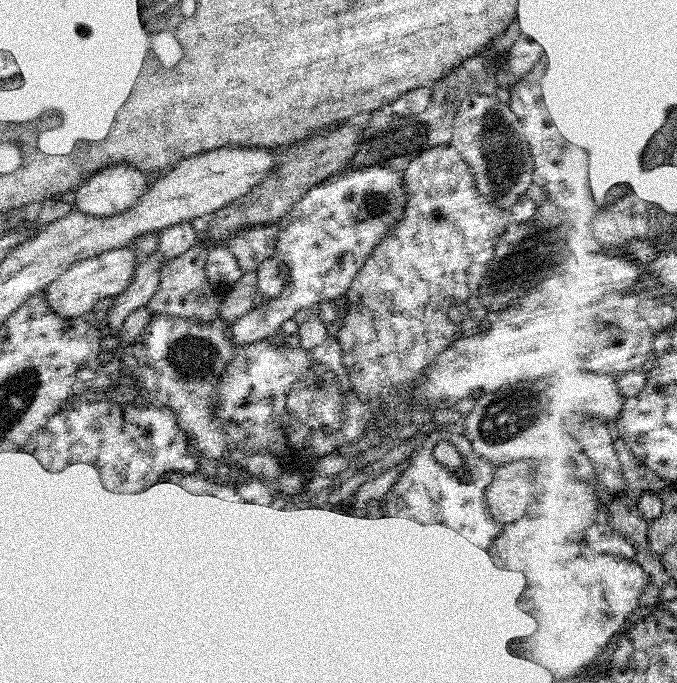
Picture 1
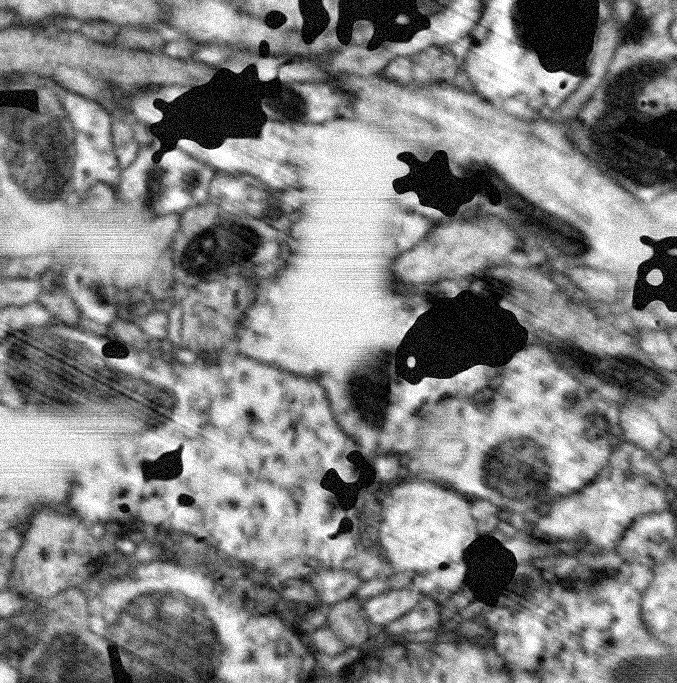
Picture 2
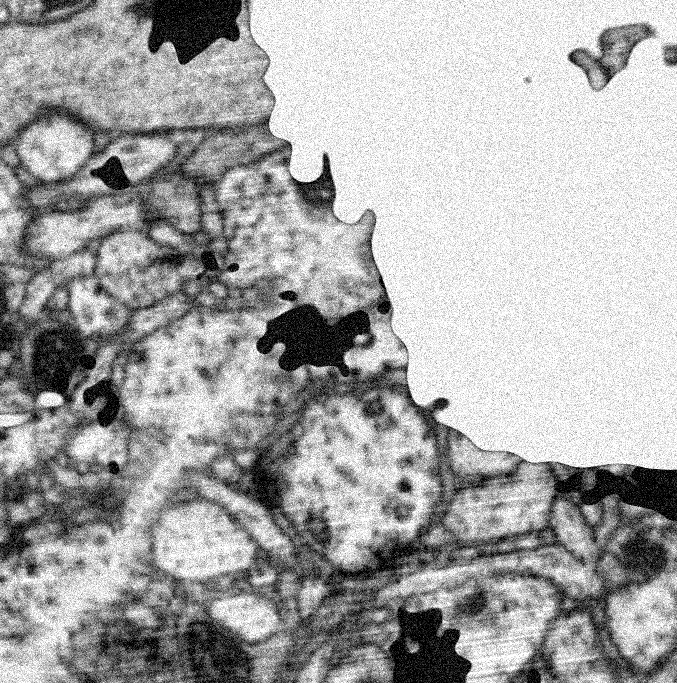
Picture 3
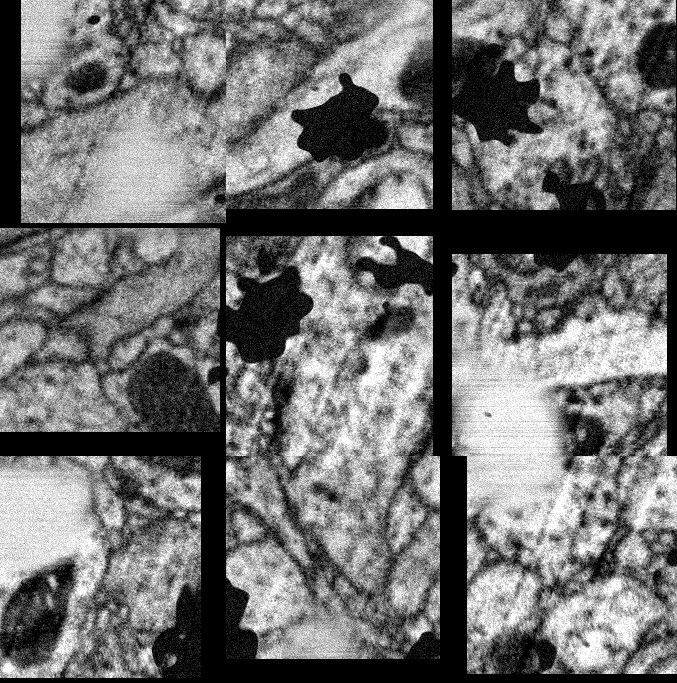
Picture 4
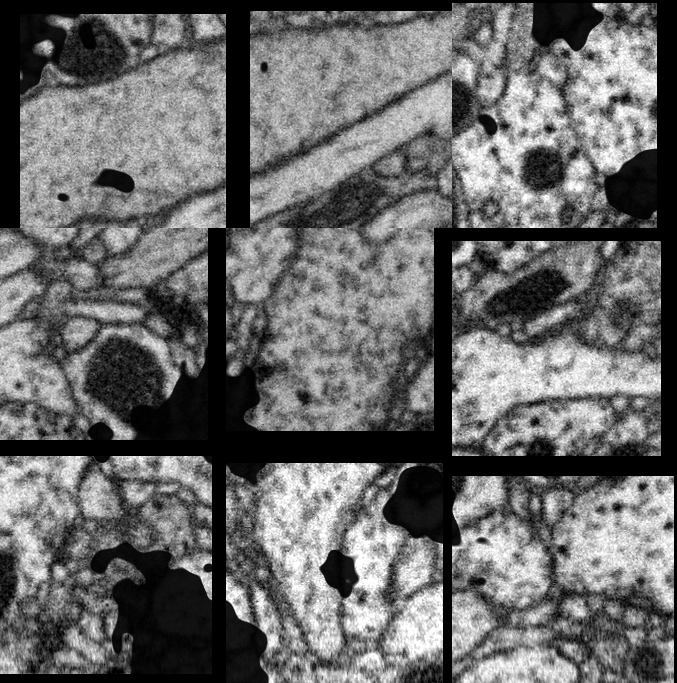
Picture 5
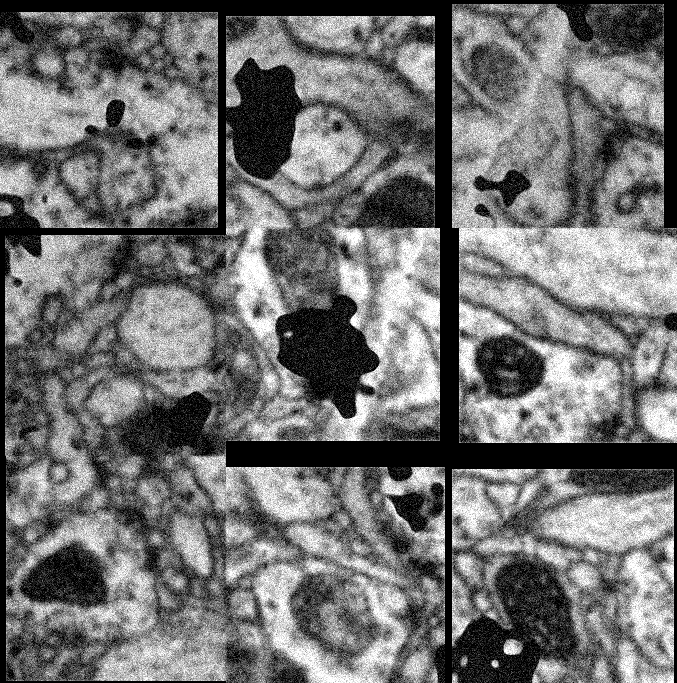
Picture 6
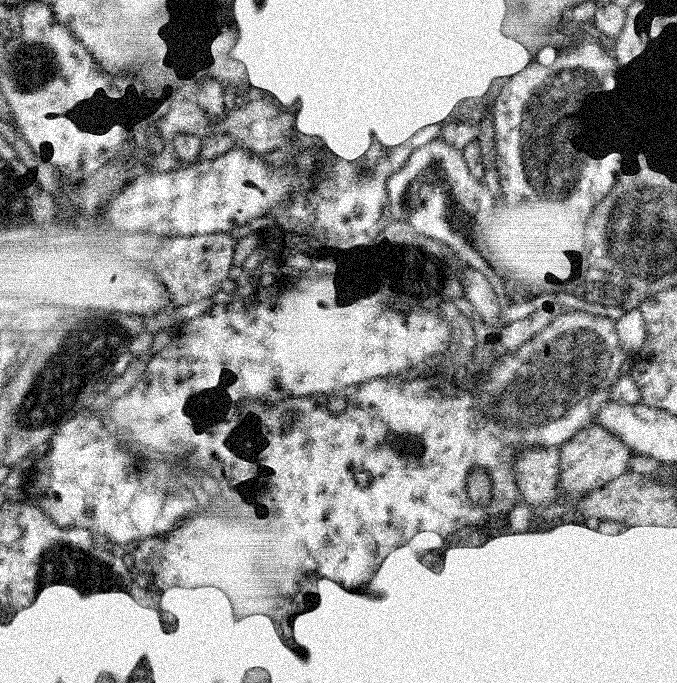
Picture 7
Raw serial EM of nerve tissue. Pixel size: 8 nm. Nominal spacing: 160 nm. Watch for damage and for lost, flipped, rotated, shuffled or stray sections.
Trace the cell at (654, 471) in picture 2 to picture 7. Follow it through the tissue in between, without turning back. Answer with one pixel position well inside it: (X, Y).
(48, 577)

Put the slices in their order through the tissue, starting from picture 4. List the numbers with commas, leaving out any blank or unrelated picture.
4, 5, 1, 3, 6, 7, 2

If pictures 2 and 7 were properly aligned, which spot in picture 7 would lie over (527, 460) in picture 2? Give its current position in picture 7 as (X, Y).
(102, 504)

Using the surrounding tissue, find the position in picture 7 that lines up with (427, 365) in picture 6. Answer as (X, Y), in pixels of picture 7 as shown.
(414, 182)

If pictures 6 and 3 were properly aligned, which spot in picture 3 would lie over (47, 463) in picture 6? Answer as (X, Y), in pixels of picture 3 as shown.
(97, 468)

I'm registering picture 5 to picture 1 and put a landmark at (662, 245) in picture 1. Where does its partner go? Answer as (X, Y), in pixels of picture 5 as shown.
(602, 345)

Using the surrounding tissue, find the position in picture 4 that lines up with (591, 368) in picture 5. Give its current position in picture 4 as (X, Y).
(622, 350)

